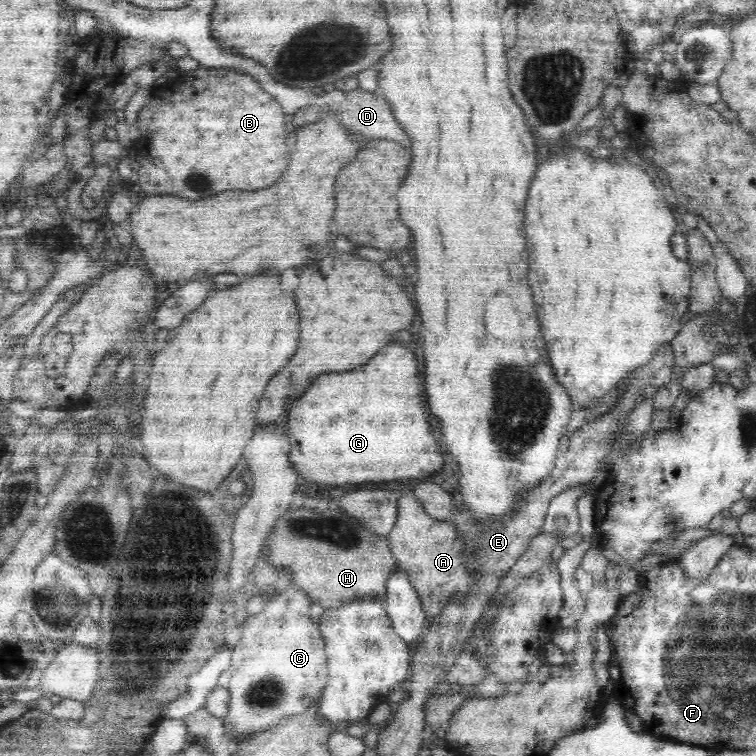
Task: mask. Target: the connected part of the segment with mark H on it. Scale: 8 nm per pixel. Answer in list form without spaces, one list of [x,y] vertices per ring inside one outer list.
[[[304,506],[300,507],[298,512],[291,508],[276,520],[260,556],[266,557],[266,561],[275,565],[277,571],[283,567],[290,569],[292,584],[304,590],[313,603],[319,603],[324,608],[344,606],[344,603],[358,599],[384,598],[387,581],[399,569],[387,537],[364,529],[364,525],[360,525],[360,522],[356,522],[350,515],[304,510]]]

